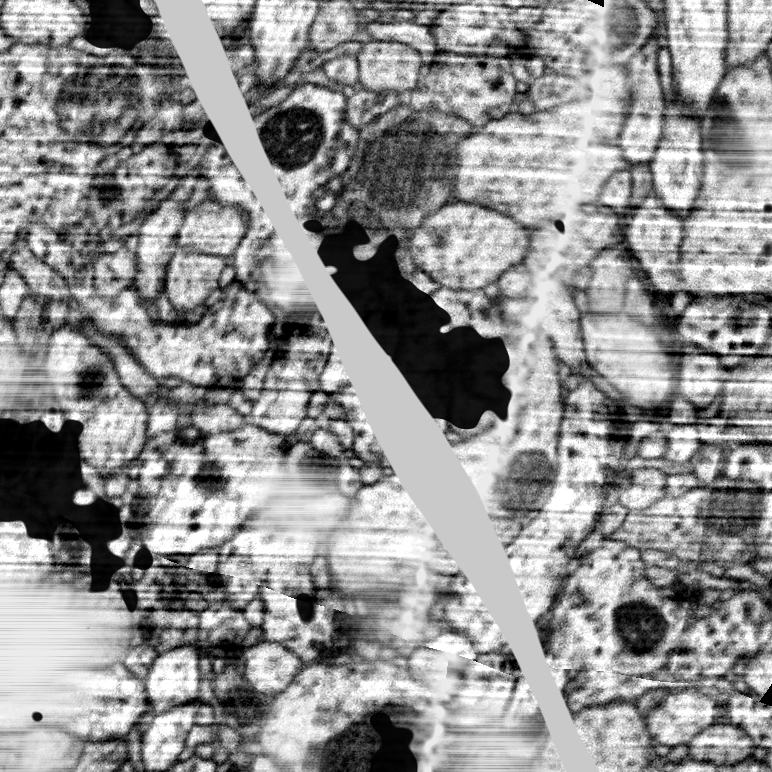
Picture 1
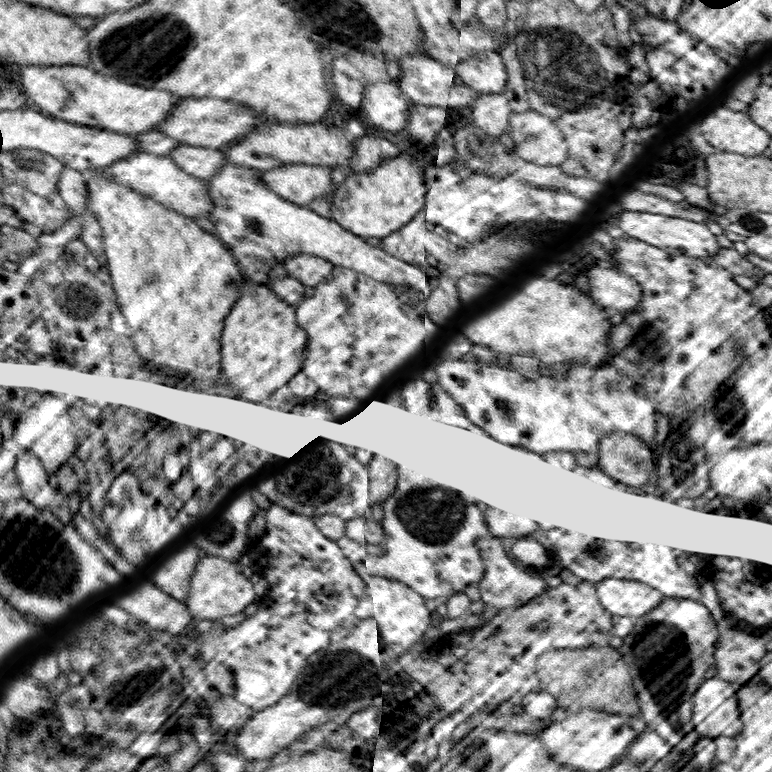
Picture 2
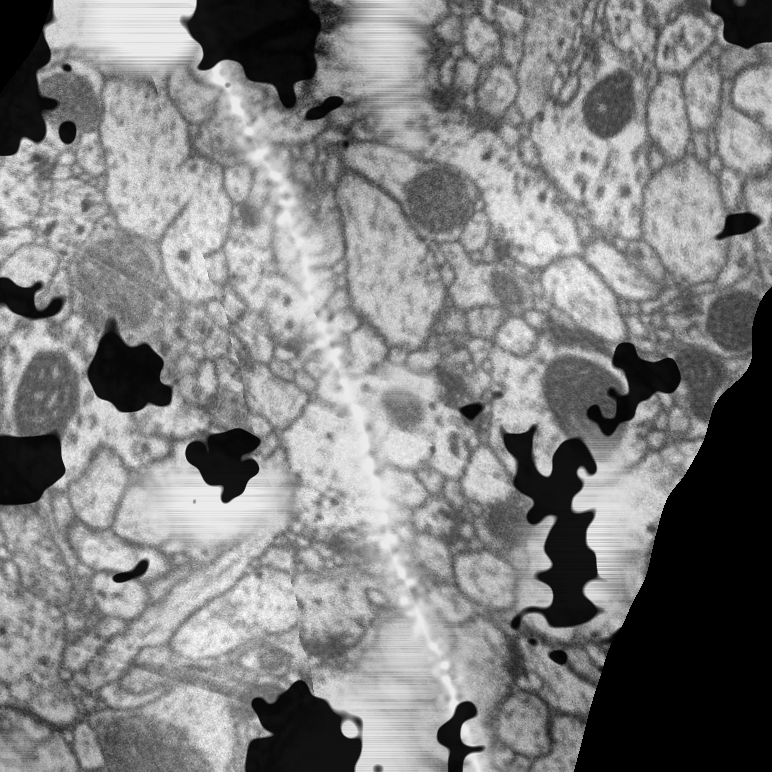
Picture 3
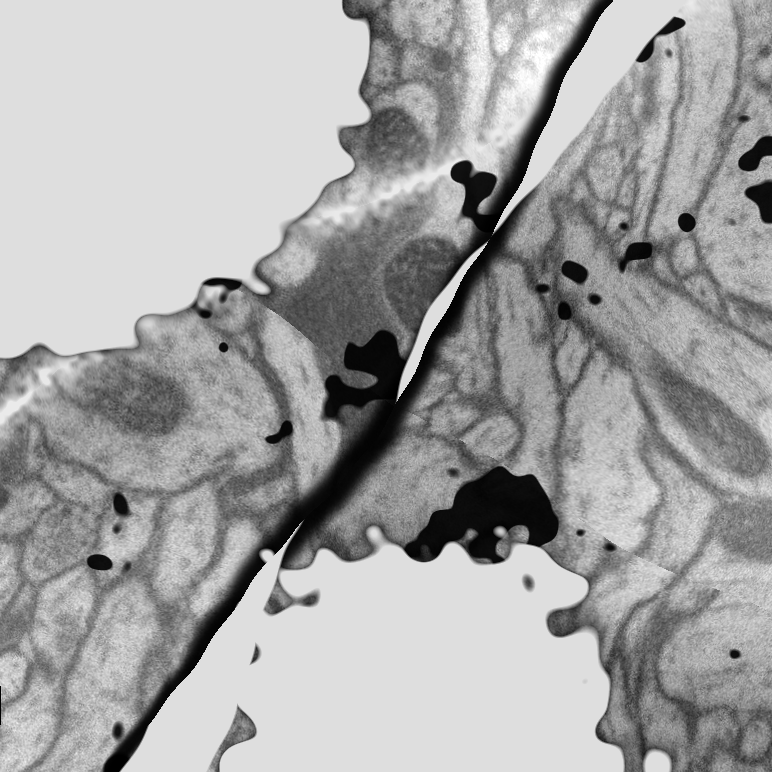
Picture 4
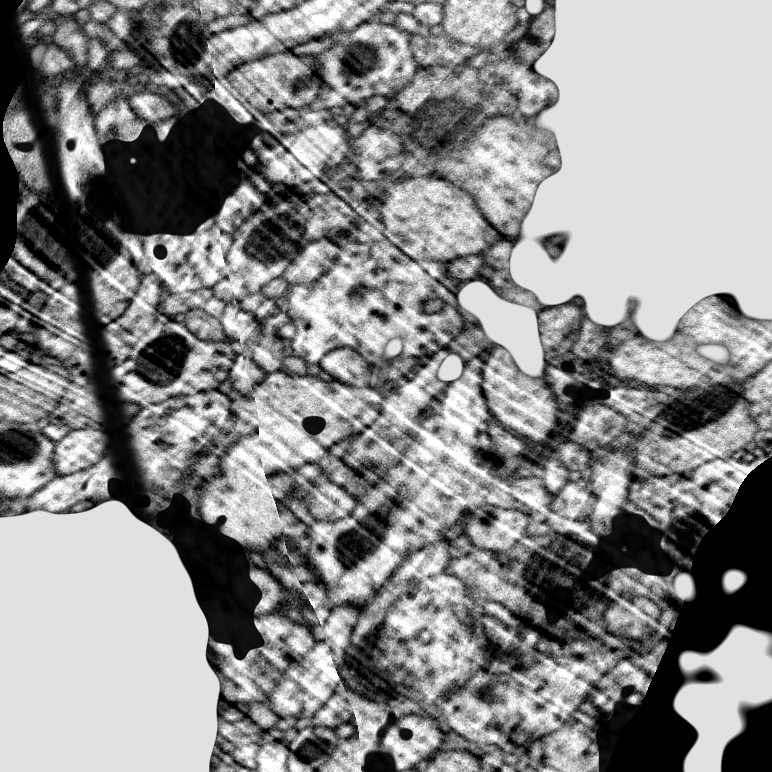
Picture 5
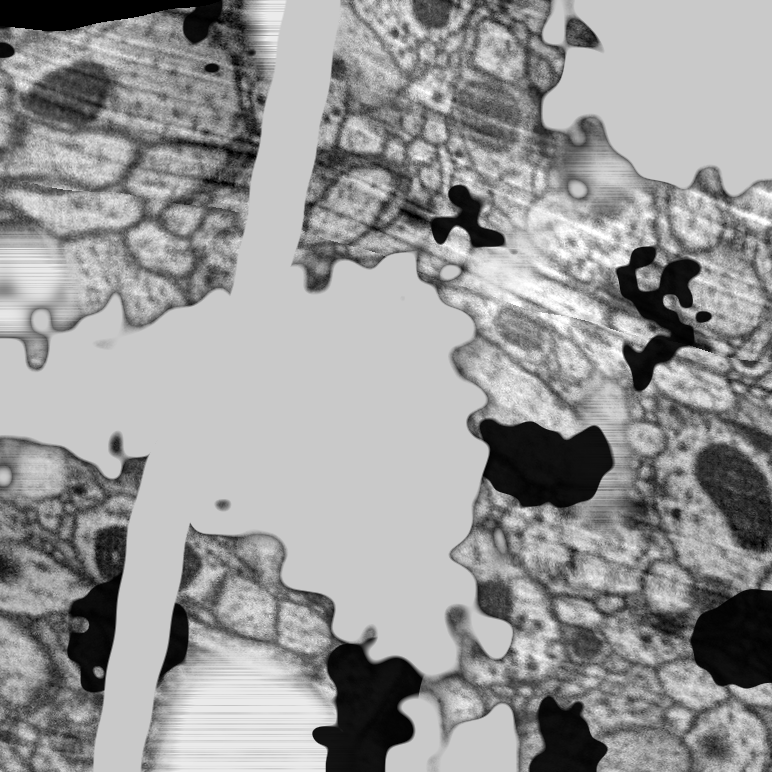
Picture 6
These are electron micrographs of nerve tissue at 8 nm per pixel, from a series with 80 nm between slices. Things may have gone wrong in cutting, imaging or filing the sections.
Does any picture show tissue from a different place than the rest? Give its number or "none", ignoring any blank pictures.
4

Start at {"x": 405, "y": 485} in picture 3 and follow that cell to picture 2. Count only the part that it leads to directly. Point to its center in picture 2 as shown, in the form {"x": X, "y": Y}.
{"x": 504, "y": 522}

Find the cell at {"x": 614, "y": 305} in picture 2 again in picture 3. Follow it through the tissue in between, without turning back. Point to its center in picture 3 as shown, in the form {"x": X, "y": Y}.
{"x": 515, "y": 336}

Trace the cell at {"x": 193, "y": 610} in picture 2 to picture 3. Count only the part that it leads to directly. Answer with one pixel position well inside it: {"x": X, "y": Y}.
{"x": 141, "y": 520}

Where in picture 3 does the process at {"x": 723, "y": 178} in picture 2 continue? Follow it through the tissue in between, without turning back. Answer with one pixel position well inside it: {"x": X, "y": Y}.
{"x": 683, "y": 215}

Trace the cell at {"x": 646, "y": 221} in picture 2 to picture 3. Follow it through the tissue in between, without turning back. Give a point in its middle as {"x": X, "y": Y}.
{"x": 575, "y": 287}

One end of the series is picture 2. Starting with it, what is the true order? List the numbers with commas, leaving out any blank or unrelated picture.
2, 5, 6, 1, 3

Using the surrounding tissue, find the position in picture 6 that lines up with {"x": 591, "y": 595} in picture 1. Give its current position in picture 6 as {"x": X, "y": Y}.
{"x": 578, "y": 251}

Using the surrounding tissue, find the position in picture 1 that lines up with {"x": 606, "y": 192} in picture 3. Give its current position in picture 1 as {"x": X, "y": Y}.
{"x": 563, "y": 655}

